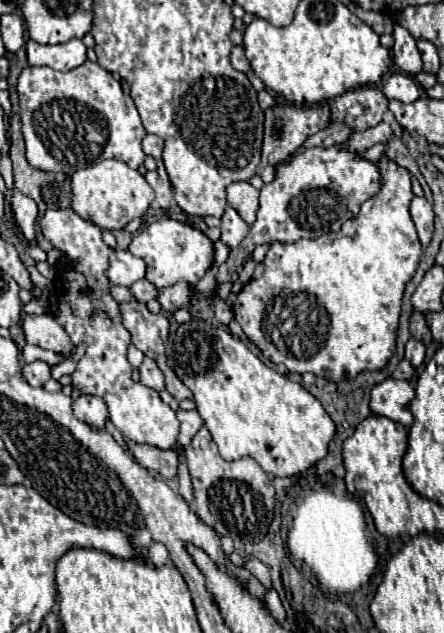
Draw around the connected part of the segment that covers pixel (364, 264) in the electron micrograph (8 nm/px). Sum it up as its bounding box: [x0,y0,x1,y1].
[233,157,423,383]

